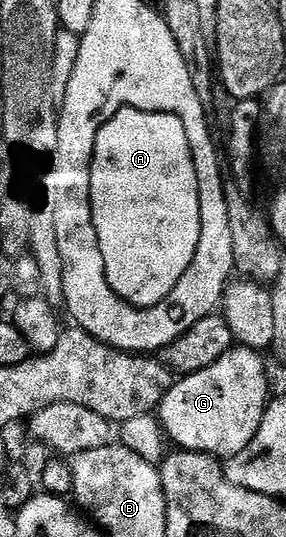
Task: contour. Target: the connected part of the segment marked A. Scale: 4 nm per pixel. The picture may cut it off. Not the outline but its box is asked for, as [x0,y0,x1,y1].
[82,103,204,314]

